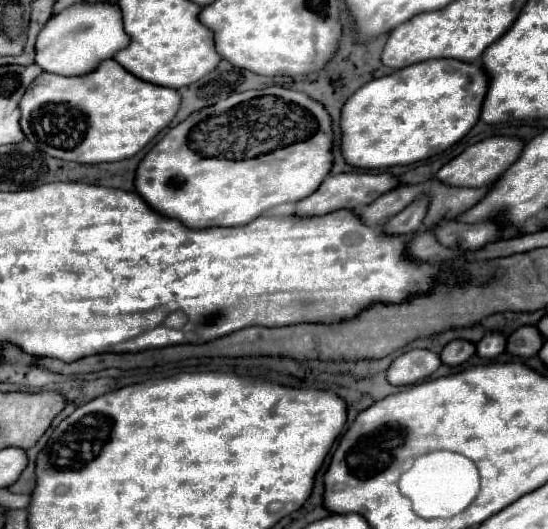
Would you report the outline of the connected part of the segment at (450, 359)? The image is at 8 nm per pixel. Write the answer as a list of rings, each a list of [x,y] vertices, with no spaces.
[[[453,340],[449,342],[443,352],[441,352],[441,360],[447,366],[459,366],[465,360],[469,360],[469,356],[475,354],[475,344],[469,340]]]

